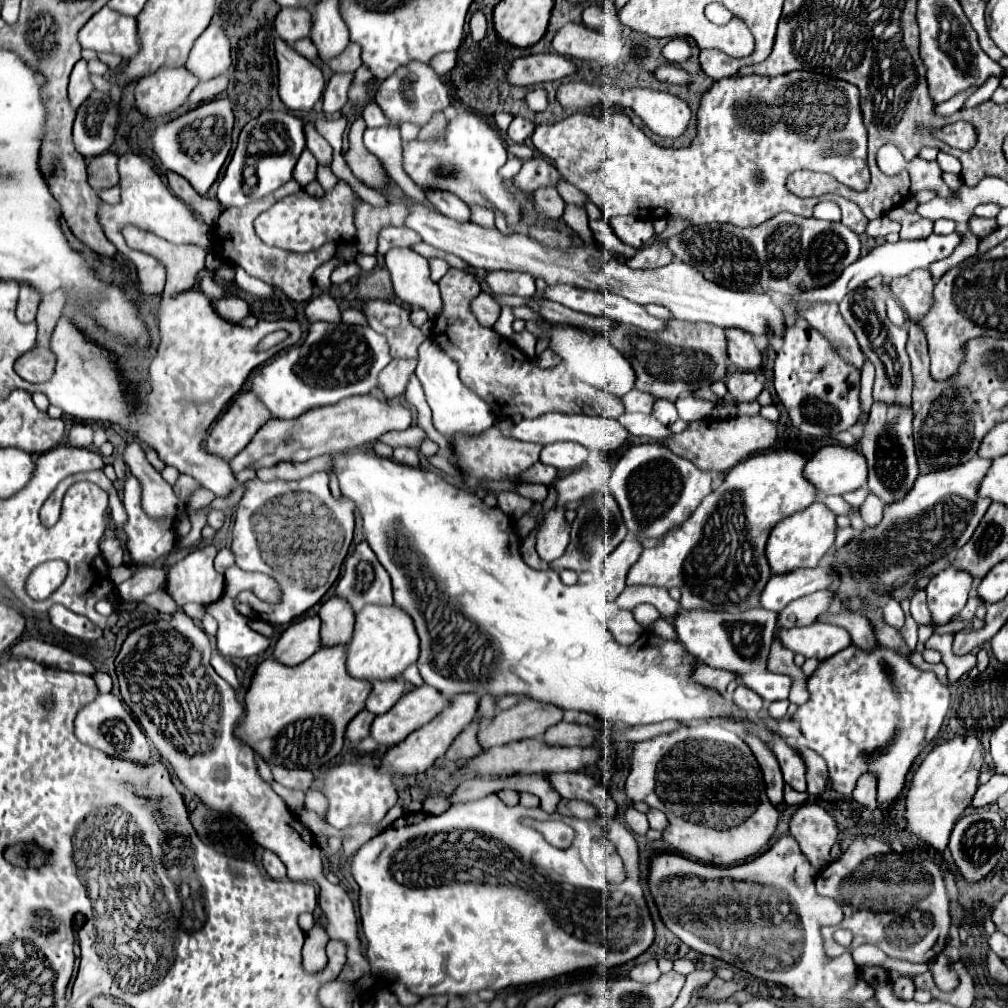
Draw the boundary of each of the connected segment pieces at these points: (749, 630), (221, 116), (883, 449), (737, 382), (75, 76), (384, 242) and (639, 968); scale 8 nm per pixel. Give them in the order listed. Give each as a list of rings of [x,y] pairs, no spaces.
[[[753,608],[747,612],[679,612],[675,616],[675,630],[689,654],[693,654],[703,664],[713,668],[729,670],[737,674],[737,682],[753,688],[767,704],[777,700],[787,700],[791,678],[785,674],[775,674],[767,668],[771,652],[771,634],[775,632],[777,612],[767,612],[765,608]]]
[[[215,98],[211,102],[205,102],[197,106],[195,110],[189,110],[181,114],[179,118],[173,118],[169,122],[159,124],[151,134],[153,152],[159,156],[161,164],[167,170],[173,170],[181,176],[185,176],[191,186],[199,194],[207,194],[211,184],[217,180],[223,162],[231,150],[231,130],[233,130],[233,102],[231,98]]]
[[[875,402],[871,406],[869,420],[863,428],[863,434],[857,442],[859,450],[867,458],[869,464],[869,490],[883,500],[883,504],[893,504],[895,500],[903,500],[907,492],[911,492],[917,476],[919,464],[913,448],[913,434],[911,434],[911,420],[913,412],[897,406],[885,406]]]
[[[733,372],[727,374],[725,386],[733,400],[753,402],[763,390],[763,378],[757,372]]]
[[[79,60],[71,72],[71,80],[69,80],[69,100],[73,104],[73,108],[79,108],[87,96],[93,92],[93,82],[89,78],[89,68],[87,68],[87,60]]]
[[[385,226],[381,232],[379,232],[379,246],[377,246],[377,252],[379,254],[385,254],[389,248],[393,246],[413,246],[415,242],[419,242],[419,236],[407,228],[399,228],[399,226]]]
[[[647,960],[647,962],[643,962],[643,964],[637,964],[637,966],[633,966],[631,968],[631,972],[629,972],[629,976],[633,978],[633,980],[637,980],[637,982],[642,983],[651,983],[658,980],[661,975],[661,971],[658,968],[657,961]]]

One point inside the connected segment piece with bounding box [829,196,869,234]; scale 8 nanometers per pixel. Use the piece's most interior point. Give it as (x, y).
(853, 216)

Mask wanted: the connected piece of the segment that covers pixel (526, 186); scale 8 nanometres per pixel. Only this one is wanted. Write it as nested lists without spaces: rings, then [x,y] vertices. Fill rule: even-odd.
[[[543,158],[525,160],[521,172],[513,178],[515,186],[519,186],[527,194],[533,194],[533,190],[537,190],[539,186],[547,186],[547,184],[557,186],[559,180],[561,180],[561,176],[555,170],[555,166]]]

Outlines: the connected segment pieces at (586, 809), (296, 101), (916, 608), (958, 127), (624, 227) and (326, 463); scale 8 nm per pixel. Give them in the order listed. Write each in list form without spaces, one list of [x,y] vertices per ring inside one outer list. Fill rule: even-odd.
[[[561,800],[557,812],[563,816],[575,816],[585,820],[593,820],[595,816],[599,816],[599,812],[595,812],[595,804],[583,804],[581,800]]]
[[[275,40],[279,62],[279,96],[289,110],[311,110],[321,98],[325,80],[321,70],[297,54],[283,40]]]
[[[917,592],[913,598],[911,598],[911,616],[913,620],[917,622],[917,626],[931,626],[933,620],[931,620],[931,612],[925,604],[925,592]]]
[[[965,120],[945,124],[941,129],[932,130],[931,134],[933,137],[945,142],[947,146],[957,148],[957,150],[965,150],[965,152],[971,150],[975,146],[975,140],[977,140],[975,126],[971,122],[965,122]]]
[[[615,216],[609,220],[615,234],[627,244],[637,250],[651,246],[651,240],[655,240],[655,230],[651,222],[637,220],[633,216]]]
[[[319,456],[307,462],[281,462],[271,468],[262,468],[257,471],[256,477],[265,482],[274,479],[299,480],[317,470],[329,470],[329,468],[331,468],[331,456]]]

